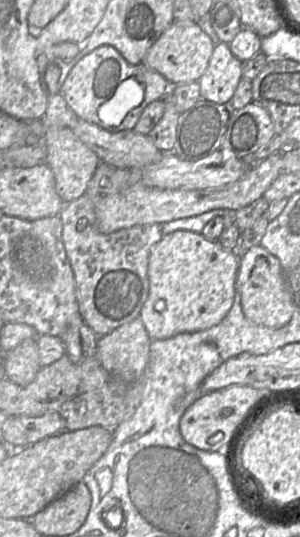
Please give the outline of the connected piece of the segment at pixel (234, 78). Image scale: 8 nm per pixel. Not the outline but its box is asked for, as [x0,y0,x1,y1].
[200,44,243,103]

